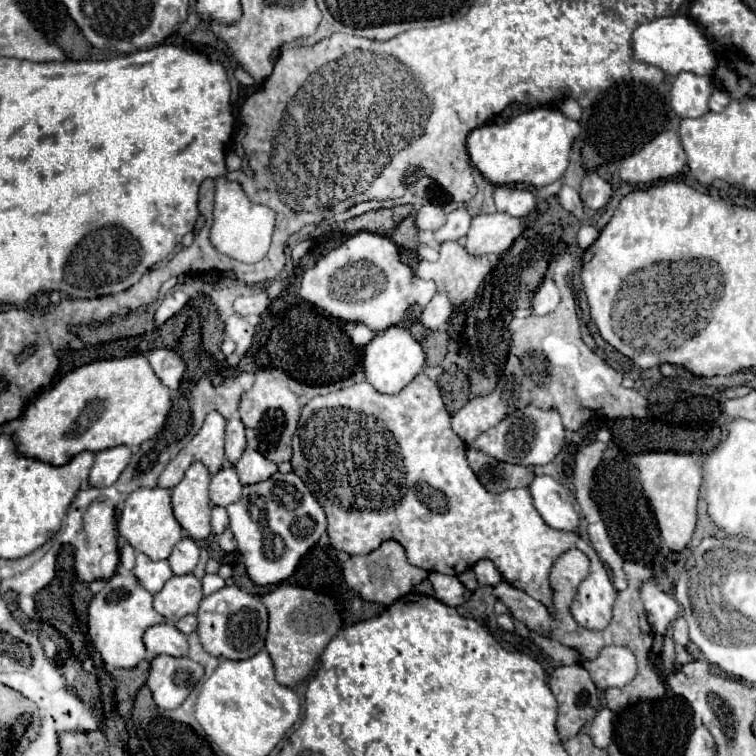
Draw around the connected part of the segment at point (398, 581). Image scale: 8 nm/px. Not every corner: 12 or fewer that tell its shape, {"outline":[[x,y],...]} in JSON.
{"outline":[[397,542],[351,556],[343,578],[363,600],[393,604],[427,578]]}

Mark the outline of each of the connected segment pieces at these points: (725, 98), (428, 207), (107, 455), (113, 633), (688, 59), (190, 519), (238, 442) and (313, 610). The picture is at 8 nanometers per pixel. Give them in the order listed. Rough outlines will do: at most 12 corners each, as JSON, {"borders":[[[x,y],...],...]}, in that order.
{"borders":[[[715,90],[709,98],[711,112],[723,112],[731,100],[727,92]],[[425,204],[415,216],[417,230],[435,232],[445,224],[441,206]],[[129,446],[95,454],[89,484],[111,486],[131,460]],[[113,574],[89,604],[89,636],[110,673],[149,654],[165,618],[133,574]],[[681,14],[641,24],[637,62],[709,76],[711,40]],[[193,462],[171,488],[173,512],[195,540],[211,534],[211,474]],[[241,418],[227,420],[225,456],[235,466],[245,448]],[[287,584],[265,594],[279,684],[309,676],[341,604]]]}

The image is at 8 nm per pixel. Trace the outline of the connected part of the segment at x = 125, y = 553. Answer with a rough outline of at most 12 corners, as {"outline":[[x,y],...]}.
{"outline":[[129,544],[119,550],[121,568],[131,572],[135,566],[135,550]]}

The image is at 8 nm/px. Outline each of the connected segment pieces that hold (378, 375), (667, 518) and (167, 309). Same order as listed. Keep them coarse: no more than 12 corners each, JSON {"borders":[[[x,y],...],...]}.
{"borders":[[[405,328],[379,332],[363,352],[365,380],[397,394],[425,366]],[[693,454],[639,456],[661,538],[681,552],[695,530],[701,466]],[[169,292],[155,310],[155,322],[163,324],[185,304],[187,294]]]}

